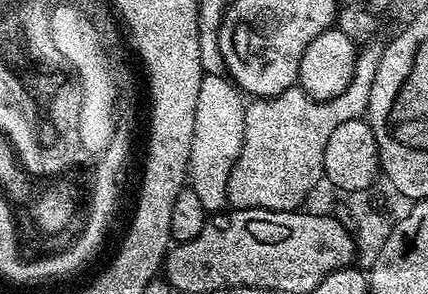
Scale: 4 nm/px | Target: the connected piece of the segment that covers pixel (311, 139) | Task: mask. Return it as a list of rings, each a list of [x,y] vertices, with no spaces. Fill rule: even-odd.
[[[366,44],[359,49],[354,65],[354,75],[344,92],[332,100],[316,101],[301,88],[280,92],[275,98],[251,101],[244,116],[244,140],[240,156],[234,161],[232,172],[226,181],[226,197],[231,207],[239,210],[298,210],[301,202],[323,181],[324,148],[328,148],[328,136],[353,118],[362,118],[368,108],[372,92],[372,80],[376,80],[376,68],[380,68],[383,47]]]

